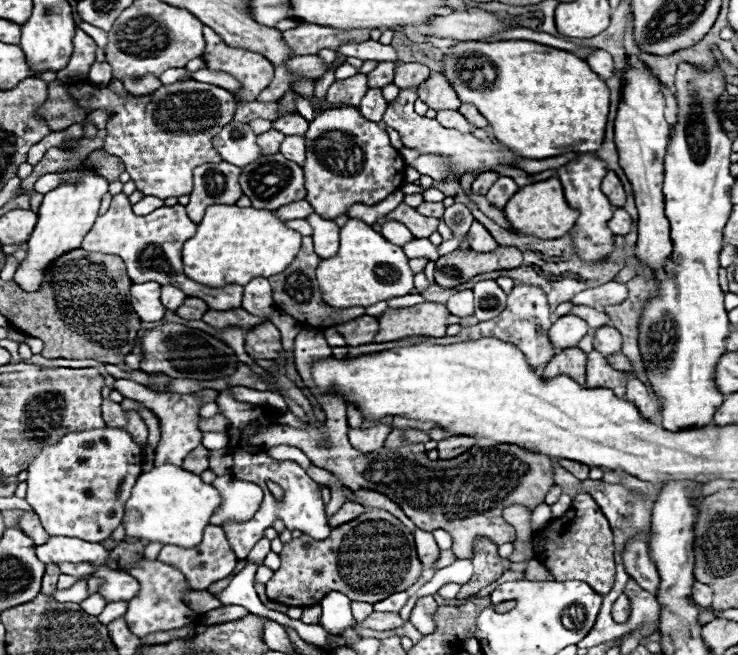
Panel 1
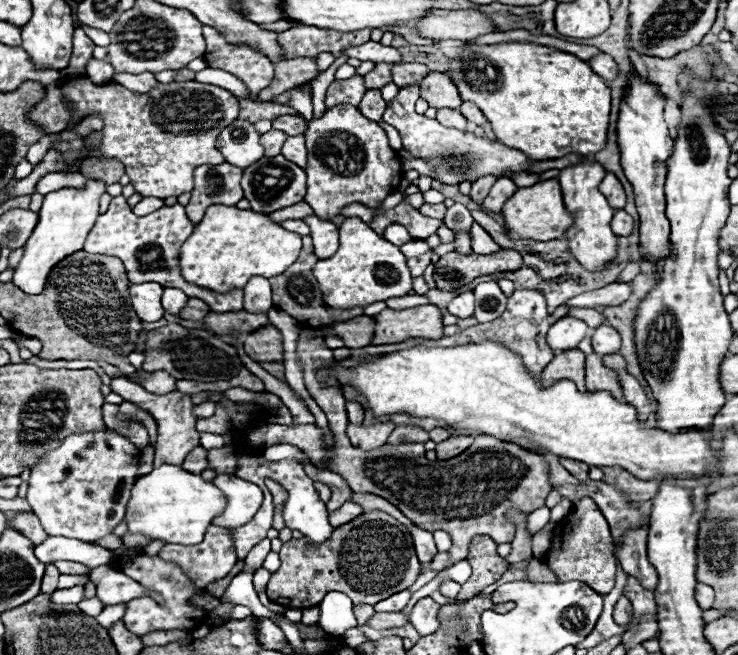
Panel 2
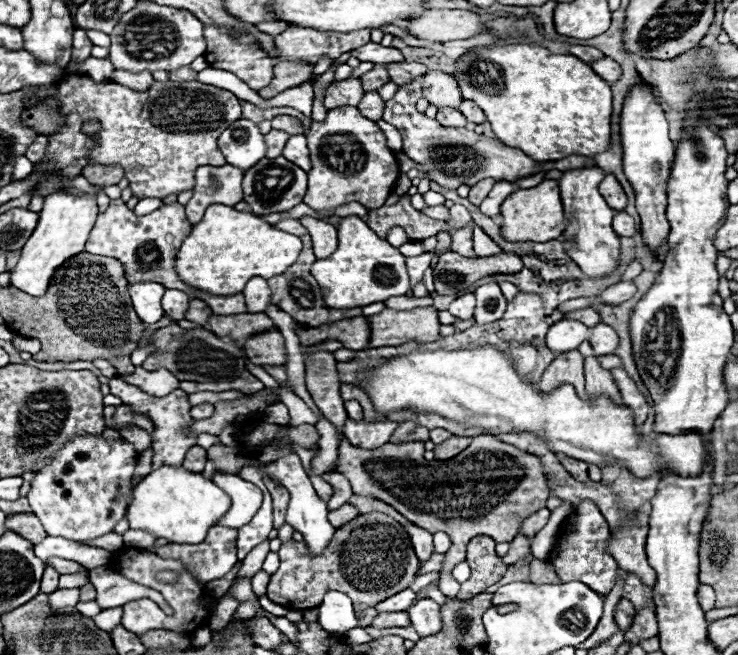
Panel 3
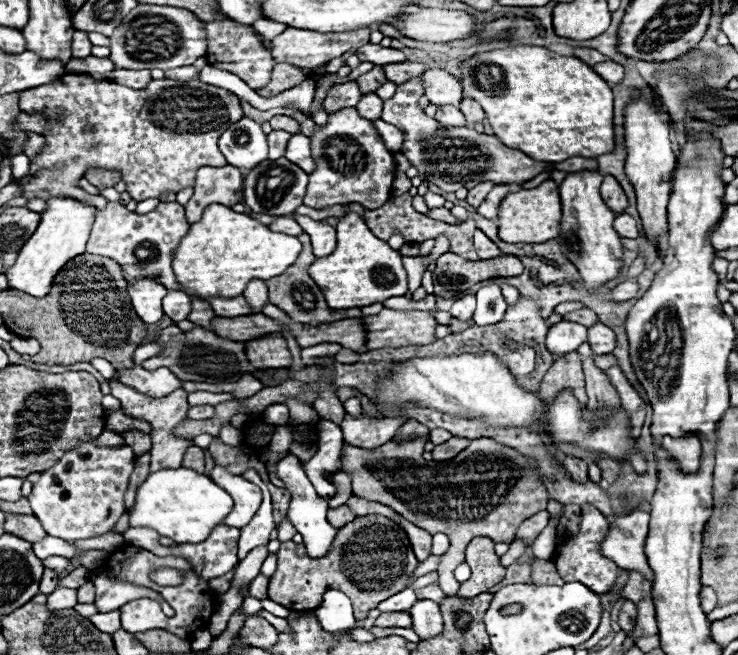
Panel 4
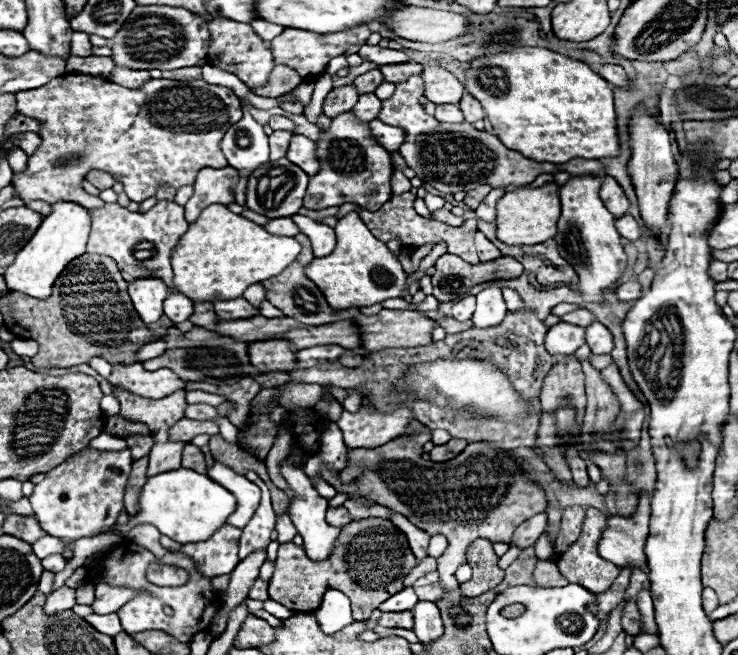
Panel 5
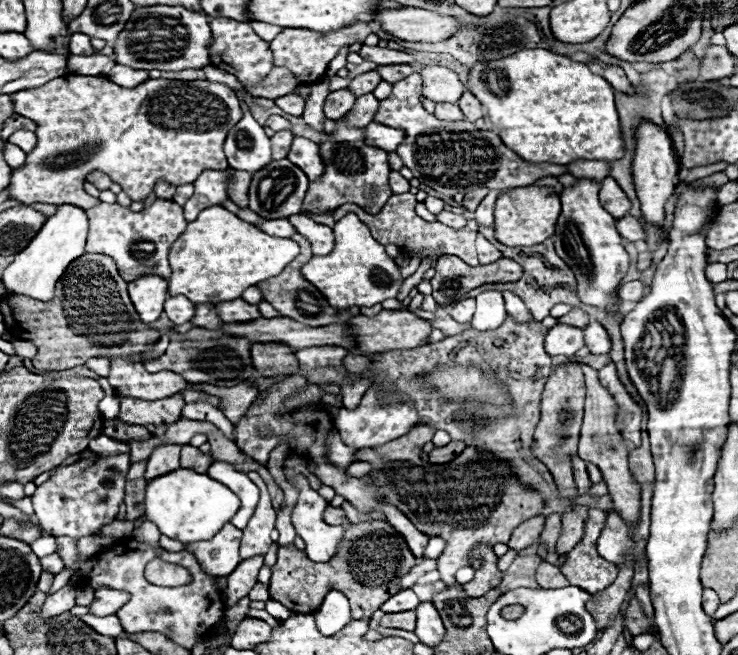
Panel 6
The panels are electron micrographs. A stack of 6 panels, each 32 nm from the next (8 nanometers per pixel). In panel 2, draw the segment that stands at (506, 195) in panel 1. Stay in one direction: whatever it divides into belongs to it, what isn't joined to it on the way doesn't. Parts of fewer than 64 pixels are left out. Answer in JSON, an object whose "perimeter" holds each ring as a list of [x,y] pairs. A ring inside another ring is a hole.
{"perimeter":[[[498,178],[496,180],[496,184],[490,188],[490,192],[488,192],[488,196],[484,198],[484,206],[488,208],[488,210],[502,210],[502,206],[504,206],[504,202],[514,194],[518,190],[518,186],[510,180],[510,178]]]}

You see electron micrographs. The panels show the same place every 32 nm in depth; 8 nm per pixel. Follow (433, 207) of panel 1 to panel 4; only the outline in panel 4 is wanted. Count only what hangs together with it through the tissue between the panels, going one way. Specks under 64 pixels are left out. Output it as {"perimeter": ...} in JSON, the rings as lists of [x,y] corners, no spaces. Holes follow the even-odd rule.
{"perimeter":[[[440,206],[440,208],[432,208],[432,210],[428,210],[426,212],[430,218],[434,218],[434,220],[442,220],[442,222],[448,222],[448,224],[454,224],[456,220],[454,220],[454,216],[450,214],[450,210],[446,210],[444,206]]]}

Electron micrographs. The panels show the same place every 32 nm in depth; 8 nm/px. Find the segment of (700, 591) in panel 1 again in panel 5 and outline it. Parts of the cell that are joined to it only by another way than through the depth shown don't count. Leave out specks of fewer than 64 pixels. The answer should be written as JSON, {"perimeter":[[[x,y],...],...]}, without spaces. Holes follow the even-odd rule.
{"perimeter":[[[704,588],[702,590],[702,606],[704,606],[704,612],[710,614],[712,610],[718,608],[718,596],[712,588]]]}

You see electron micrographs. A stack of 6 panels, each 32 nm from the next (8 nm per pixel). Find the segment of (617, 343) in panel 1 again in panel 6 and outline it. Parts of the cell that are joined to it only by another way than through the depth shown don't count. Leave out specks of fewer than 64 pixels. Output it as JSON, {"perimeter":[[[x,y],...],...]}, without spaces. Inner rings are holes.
{"perimeter":[[[590,320],[590,324],[584,328],[584,340],[586,340],[586,346],[590,348],[592,354],[608,354],[612,348],[608,332],[596,320]]]}

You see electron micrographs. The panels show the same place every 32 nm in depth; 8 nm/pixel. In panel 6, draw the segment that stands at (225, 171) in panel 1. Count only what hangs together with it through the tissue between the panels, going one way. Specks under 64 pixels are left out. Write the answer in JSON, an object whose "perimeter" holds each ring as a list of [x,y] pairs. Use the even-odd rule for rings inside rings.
{"perimeter":[[[204,170],[194,182],[194,196],[184,204],[186,220],[196,220],[200,210],[230,200],[228,186],[230,186],[228,170]]]}

